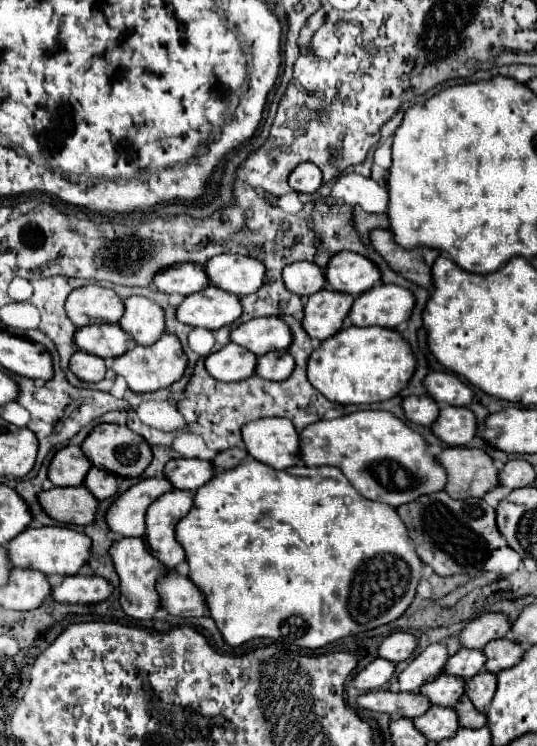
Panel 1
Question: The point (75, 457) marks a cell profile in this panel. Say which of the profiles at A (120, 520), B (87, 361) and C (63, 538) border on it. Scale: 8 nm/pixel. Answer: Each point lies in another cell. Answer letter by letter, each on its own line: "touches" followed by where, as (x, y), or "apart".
A: apart
B: apart
C: apart

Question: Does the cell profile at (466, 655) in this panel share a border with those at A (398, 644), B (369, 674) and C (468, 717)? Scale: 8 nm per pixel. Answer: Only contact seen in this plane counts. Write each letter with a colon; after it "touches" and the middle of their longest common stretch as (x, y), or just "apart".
A: apart
B: apart
C: apart

